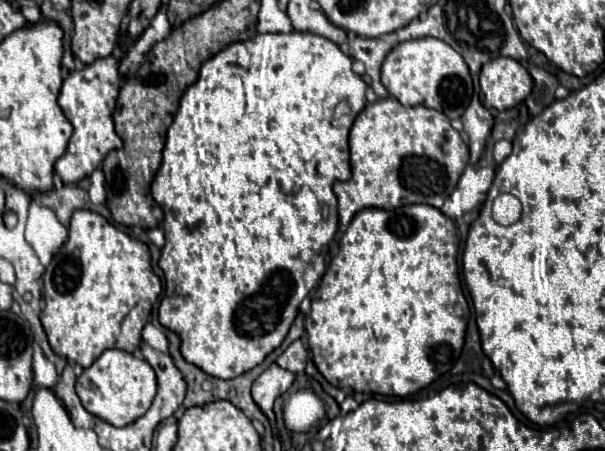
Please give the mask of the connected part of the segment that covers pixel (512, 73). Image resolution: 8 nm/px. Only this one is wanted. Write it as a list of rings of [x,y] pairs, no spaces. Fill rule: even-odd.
[[[495,58],[495,62],[487,62],[481,70],[479,84],[481,104],[495,110],[517,106],[533,90],[531,74],[513,58]]]

